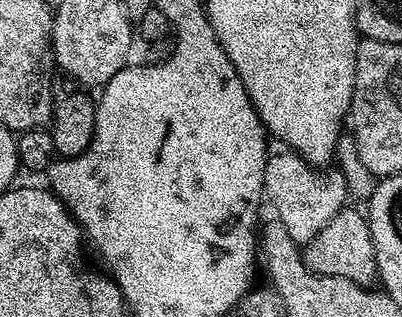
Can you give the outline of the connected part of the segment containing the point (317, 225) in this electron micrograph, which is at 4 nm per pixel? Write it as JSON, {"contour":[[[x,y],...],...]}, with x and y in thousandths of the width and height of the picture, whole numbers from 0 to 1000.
{"contour":[[[699,476],[709,483],[672,479],[659,498],[659,524],[654,527],[654,590],[649,606],[657,631],[669,634],[669,647],[682,659],[687,694],[704,703],[704,716],[714,716],[714,741],[724,741],[724,754],[741,767],[756,767],[784,754],[784,741],[794,729],[803,729],[803,716],[813,710],[818,694],[843,669],[861,656],[858,634],[858,558],[843,536],[831,527],[811,530],[806,539],[789,543],[776,521],[761,521],[759,505],[739,492],[726,476]]]}

